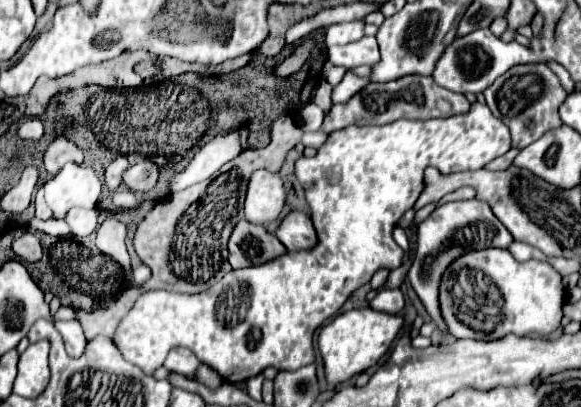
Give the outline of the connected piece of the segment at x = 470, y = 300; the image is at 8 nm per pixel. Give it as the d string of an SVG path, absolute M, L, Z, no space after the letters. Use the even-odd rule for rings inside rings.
M485 248L467 252L447 266L439 282L439 310L449 334L455 338L497 340L505 334L547 336L561 324L565 294L561 274L547 262L517 262L509 250ZM483 304L501 306L497 314L487 316L483 314Z

